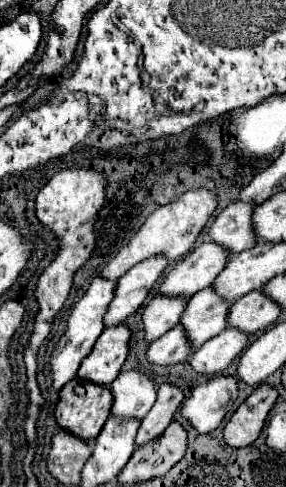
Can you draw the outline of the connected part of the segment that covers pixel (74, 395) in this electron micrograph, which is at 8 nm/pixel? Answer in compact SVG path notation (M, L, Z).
M76 377L60 389L56 421L62 429L82 439L92 439L110 417L110 403L114 403L114 397L106 385Z

